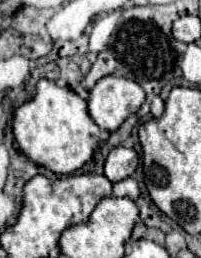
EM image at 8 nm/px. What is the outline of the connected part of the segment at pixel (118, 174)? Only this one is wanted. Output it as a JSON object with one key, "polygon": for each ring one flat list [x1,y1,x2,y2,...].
{"polygon":[[116,146,110,150,104,162,104,174,110,182,120,182,134,174,138,166,138,154,132,148]]}

